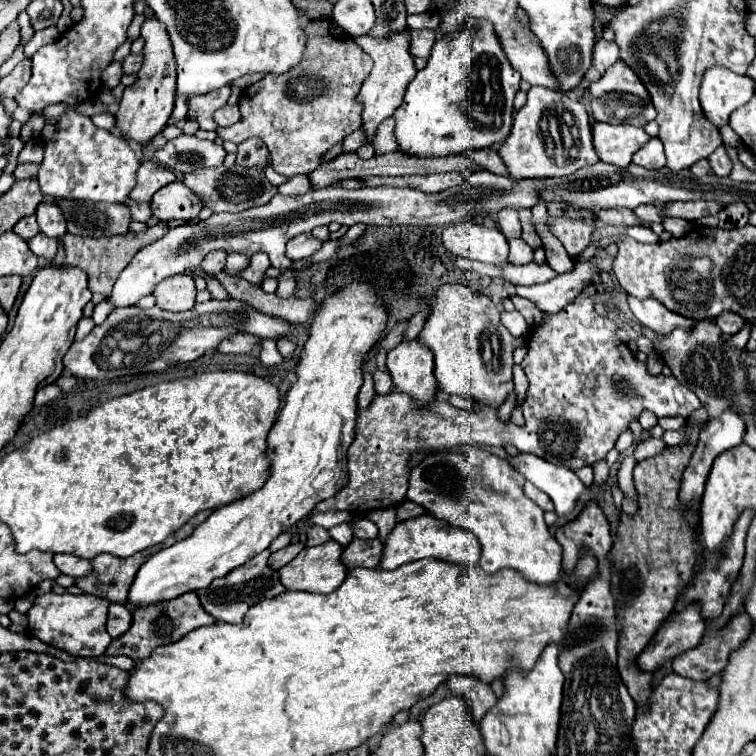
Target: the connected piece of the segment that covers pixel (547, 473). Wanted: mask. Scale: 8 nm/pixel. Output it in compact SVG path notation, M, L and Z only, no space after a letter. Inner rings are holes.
M520 452L516 456L508 456L508 464L552 498L558 516L568 514L574 508L578 496L586 490L572 470L564 466L552 466L552 462L544 462L536 454Z

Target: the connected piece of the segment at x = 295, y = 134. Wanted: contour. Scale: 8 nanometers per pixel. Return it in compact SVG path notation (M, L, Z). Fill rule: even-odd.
M312 20L306 26L308 44L306 44L304 62L300 62L294 70L282 76L270 74L270 76L264 76L260 82L248 86L240 98L240 114L242 114L240 122L226 128L218 128L218 136L222 140L230 140L236 144L240 144L242 140L250 136L260 138L272 154L272 168L286 178L292 178L296 174L310 174L314 168L322 164L324 154L332 146L342 142L344 136L358 130L362 122L360 120L362 106L356 102L356 96L360 92L362 82L368 78L374 62L366 52L362 52L362 48L350 36L340 34L340 28L334 22L326 22L326 20L320 20L320 22Z

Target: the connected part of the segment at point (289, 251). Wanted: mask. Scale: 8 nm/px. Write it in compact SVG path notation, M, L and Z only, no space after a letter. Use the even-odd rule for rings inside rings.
M300 234L296 238L292 238L286 246L286 256L290 260L300 260L300 258L308 258L310 254L314 254L316 250L320 250L322 240L314 238L312 234Z

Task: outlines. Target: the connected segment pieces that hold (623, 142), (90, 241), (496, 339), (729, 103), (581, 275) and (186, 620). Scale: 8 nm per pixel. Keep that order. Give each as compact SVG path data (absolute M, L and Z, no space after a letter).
M596 122L592 126L592 138L598 158L618 168L630 166L632 154L650 140L650 136L642 128L628 126L628 124L614 126L604 122Z
M158 222L156 226L144 230L144 232L128 232L122 236L112 236L112 238L84 238L84 236L72 236L72 234L64 234L62 244L64 244L64 266L78 266L88 274L88 288L90 292L98 292L104 298L110 298L112 286L116 282L116 278L120 276L120 272L130 264L130 260L134 258L134 254L144 248L146 244L162 238L168 232L168 224L166 222Z
M444 284L430 302L430 318L426 320L418 338L422 344L426 344L434 352L434 376L444 394L448 394L448 396L458 394L462 398L476 400L482 406L498 408L514 390L512 352L518 346L518 338L514 338L500 324L500 312L488 296L476 294L464 284Z
M714 66L706 70L700 86L700 104L704 116L716 126L728 124L730 114L754 96L754 80L738 76L732 70Z
M596 262L576 264L568 274L560 274L550 282L536 286L516 286L516 294L530 300L542 314L556 314L568 302L572 302L592 278L598 274Z
M188 592L188 594L182 594L180 598L172 598L172 602L158 602L158 604L152 604L152 606L140 606L134 610L134 622L132 626L120 636L120 638L114 638L106 650L108 656L128 656L132 660L144 660L148 658L148 654L152 654L154 648L158 646L166 646L166 644L172 644L172 642L178 642L180 638L184 638L188 632L200 628L200 626L206 626L206 624L212 624L216 622L200 604L196 592Z

